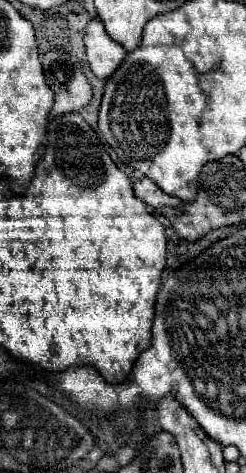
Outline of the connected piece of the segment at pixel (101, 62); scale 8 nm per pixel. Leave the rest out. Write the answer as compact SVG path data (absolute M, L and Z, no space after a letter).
M92 18L88 22L84 32L84 44L86 44L90 70L104 80L122 64L126 56L126 50L122 48L122 44L118 44L106 34L104 24L98 18Z

